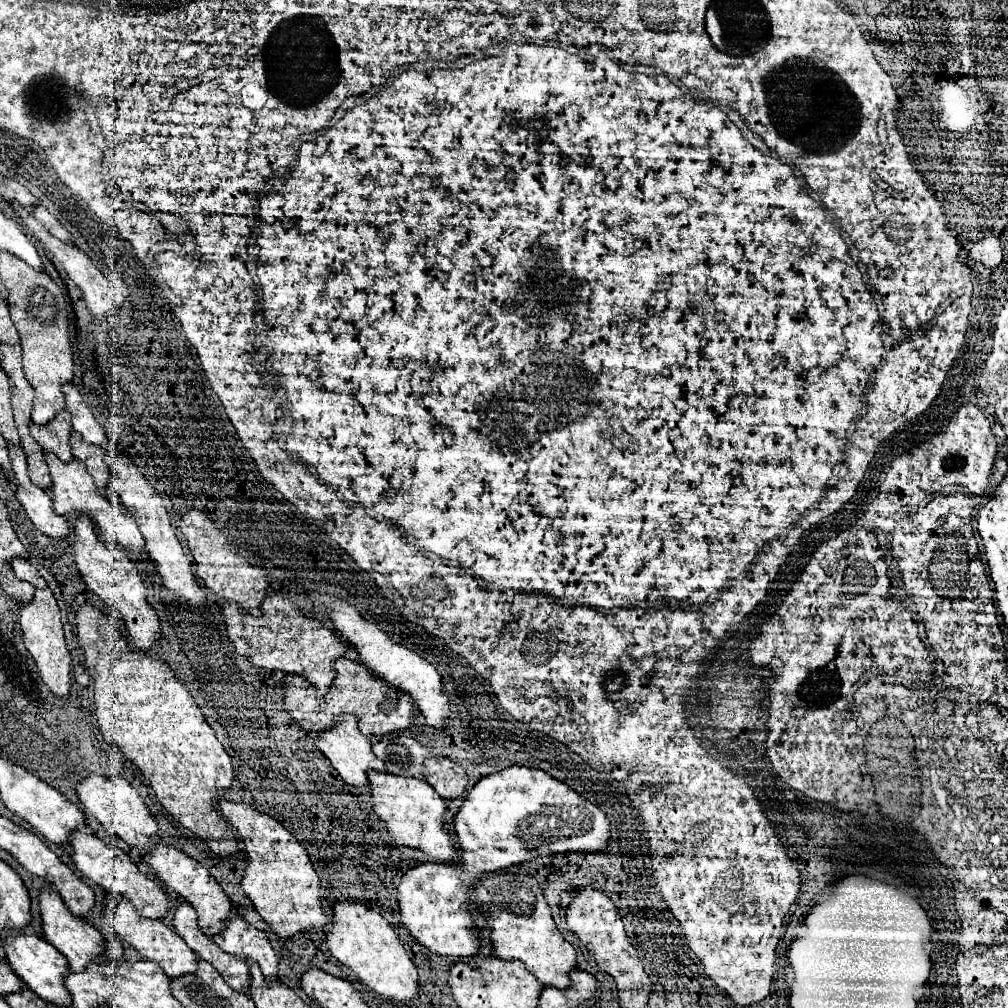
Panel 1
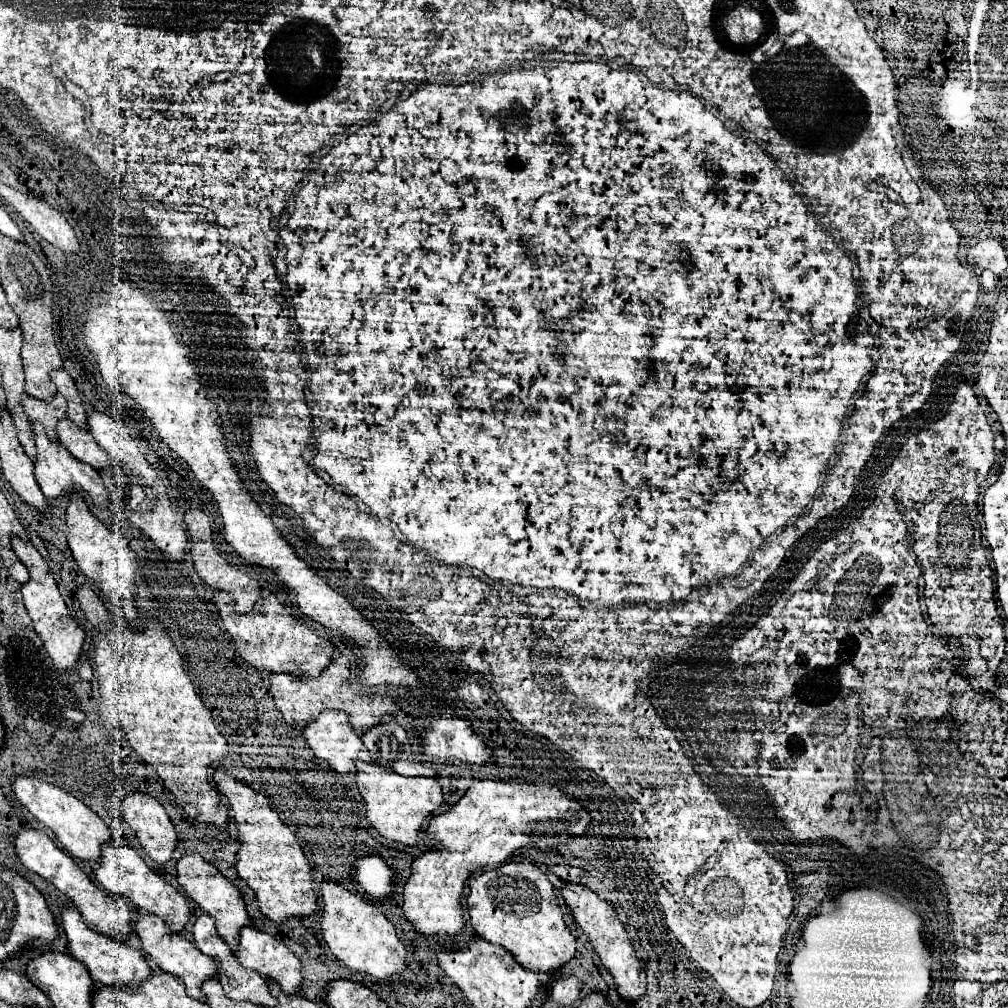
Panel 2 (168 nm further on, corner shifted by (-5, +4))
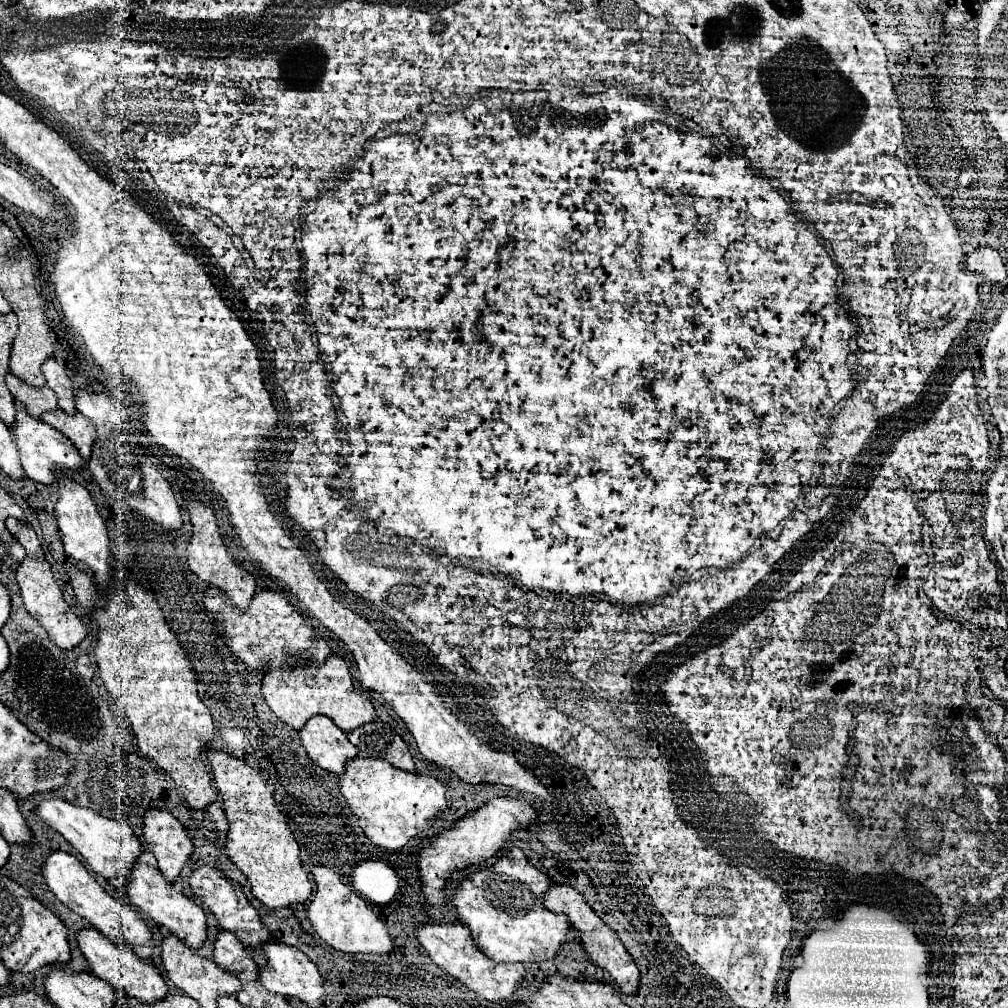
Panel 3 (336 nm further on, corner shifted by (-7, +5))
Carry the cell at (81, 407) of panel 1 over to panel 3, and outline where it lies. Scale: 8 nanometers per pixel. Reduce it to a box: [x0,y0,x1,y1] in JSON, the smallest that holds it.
[42,357,76,415]

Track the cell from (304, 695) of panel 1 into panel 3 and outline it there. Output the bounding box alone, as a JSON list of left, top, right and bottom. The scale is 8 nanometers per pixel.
[262,655,376,731]

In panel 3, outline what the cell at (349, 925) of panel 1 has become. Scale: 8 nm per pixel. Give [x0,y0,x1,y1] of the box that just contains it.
[308,867,394,953]

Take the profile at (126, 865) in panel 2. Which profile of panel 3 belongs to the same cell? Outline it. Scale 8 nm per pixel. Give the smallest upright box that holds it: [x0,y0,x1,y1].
[125,861,206,949]

